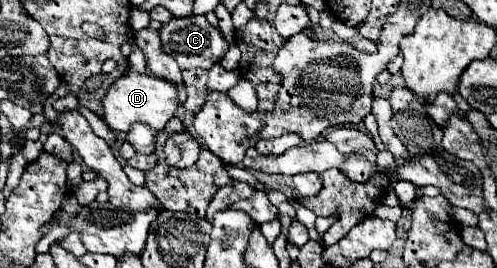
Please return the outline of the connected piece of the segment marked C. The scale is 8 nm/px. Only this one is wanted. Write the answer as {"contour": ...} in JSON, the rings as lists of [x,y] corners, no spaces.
{"contour":[[[184,16],[184,18],[172,18],[168,24],[160,30],[162,48],[164,52],[172,54],[172,58],[178,62],[182,70],[190,68],[212,68],[228,50],[228,42],[220,34],[218,28],[214,28],[204,16]]]}

